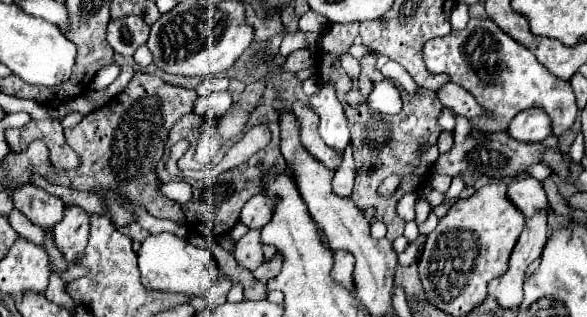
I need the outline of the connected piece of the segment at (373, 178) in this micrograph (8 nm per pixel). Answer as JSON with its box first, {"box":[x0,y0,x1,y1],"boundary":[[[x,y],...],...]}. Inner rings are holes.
{"box":[345,88,443,242],"boundary":[[[399,88],[403,108],[395,116],[381,116],[379,112],[373,112],[367,104],[361,104],[359,108],[349,108],[345,106],[345,116],[349,122],[351,130],[351,146],[353,146],[353,158],[355,158],[355,188],[351,194],[351,200],[359,210],[365,208],[375,208],[375,216],[369,220],[373,222],[383,222],[387,226],[387,238],[393,242],[397,236],[403,234],[405,220],[397,216],[395,206],[397,200],[407,194],[407,192],[417,192],[417,188],[425,186],[431,176],[431,164],[435,164],[439,150],[435,146],[441,128],[439,128],[439,112],[443,110],[443,104],[439,104],[439,98],[435,92],[431,92],[431,104],[413,104],[413,94],[407,94],[403,88]],[[421,144],[429,144],[429,152],[417,156],[417,148]],[[377,158],[379,158],[379,168],[377,168]],[[389,174],[399,174],[403,176],[401,188],[397,194],[389,200],[383,200],[377,196],[377,186],[389,176]]]}

